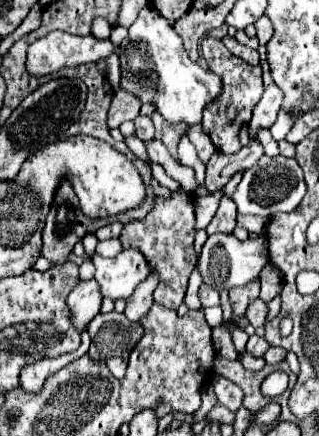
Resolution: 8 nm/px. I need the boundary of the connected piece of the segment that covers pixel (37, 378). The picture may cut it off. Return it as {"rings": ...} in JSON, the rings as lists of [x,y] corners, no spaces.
{"rings":[[[85,329],[81,333],[81,345],[79,345],[77,351],[63,353],[63,355],[57,355],[57,357],[51,357],[51,359],[39,359],[35,363],[27,363],[19,373],[19,385],[23,385],[25,391],[39,391],[39,387],[43,387],[43,383],[49,375],[63,369],[73,359],[79,359],[81,355],[85,355],[89,351],[89,343],[91,343],[91,339],[89,339],[89,333]]]}

